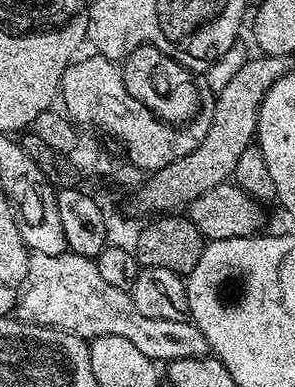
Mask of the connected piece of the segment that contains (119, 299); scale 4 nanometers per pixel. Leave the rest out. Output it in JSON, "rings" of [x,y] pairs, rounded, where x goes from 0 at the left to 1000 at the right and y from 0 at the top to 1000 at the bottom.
{"rings":[[[224,654],[193,661],[105,656],[92,669],[92,724],[58,783],[58,819],[71,832],[108,832],[129,842],[163,842],[258,863],[268,873],[319,879],[342,868],[424,868],[492,920],[505,920],[532,941],[597,935],[627,925],[698,925],[708,897],[681,848],[668,848],[644,827],[519,827],[519,817],[492,817],[464,806],[464,786],[441,757],[410,744],[383,744],[329,703],[319,667],[292,667],[271,656]]]}

